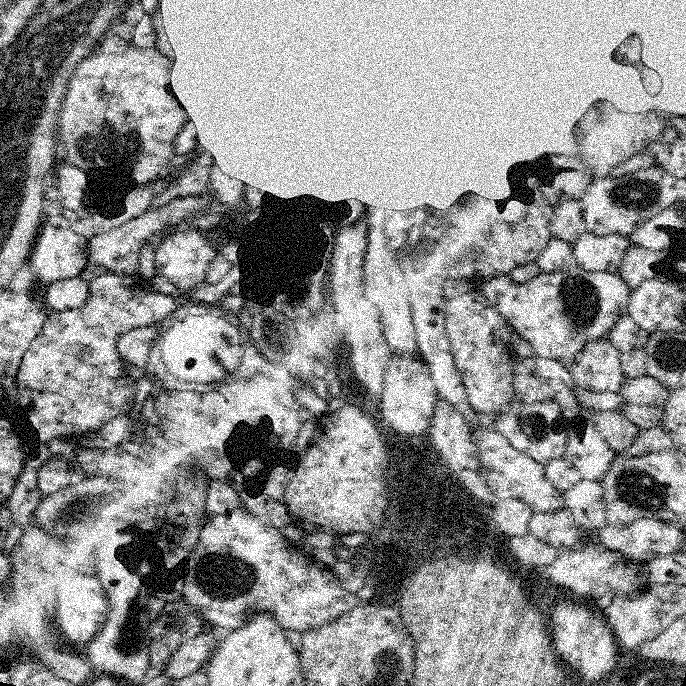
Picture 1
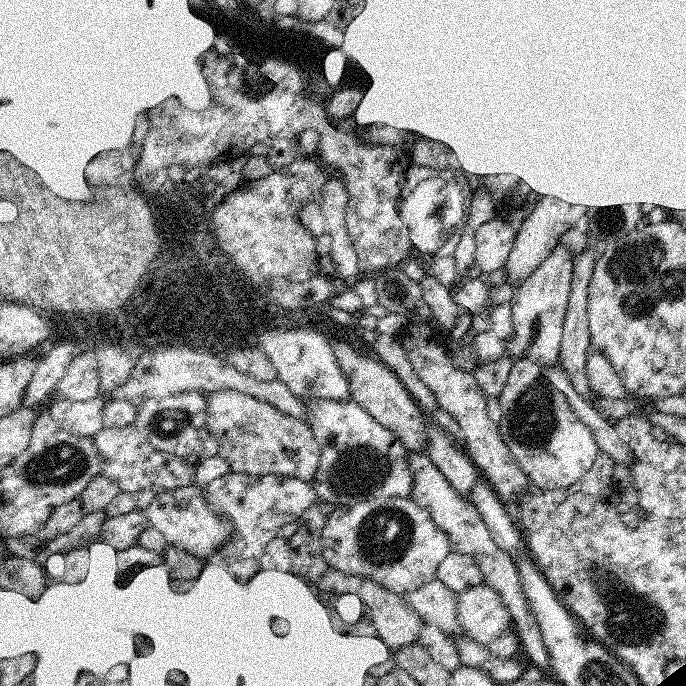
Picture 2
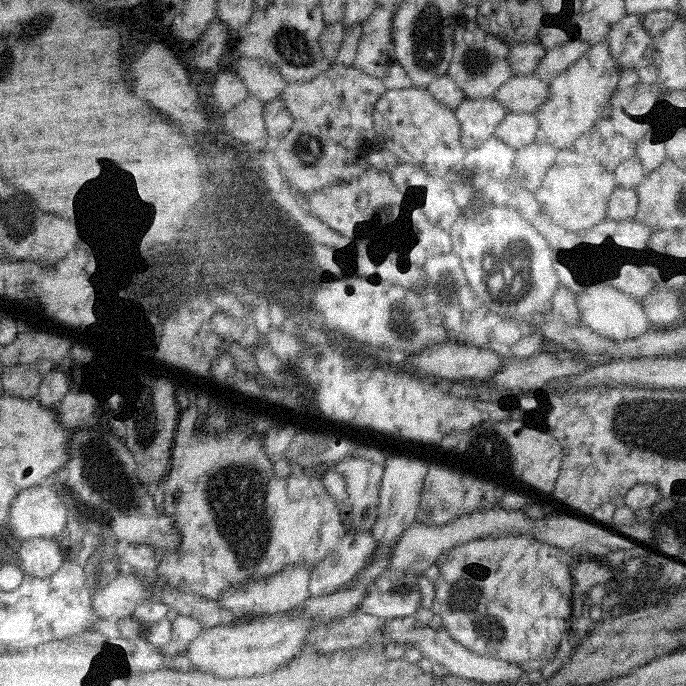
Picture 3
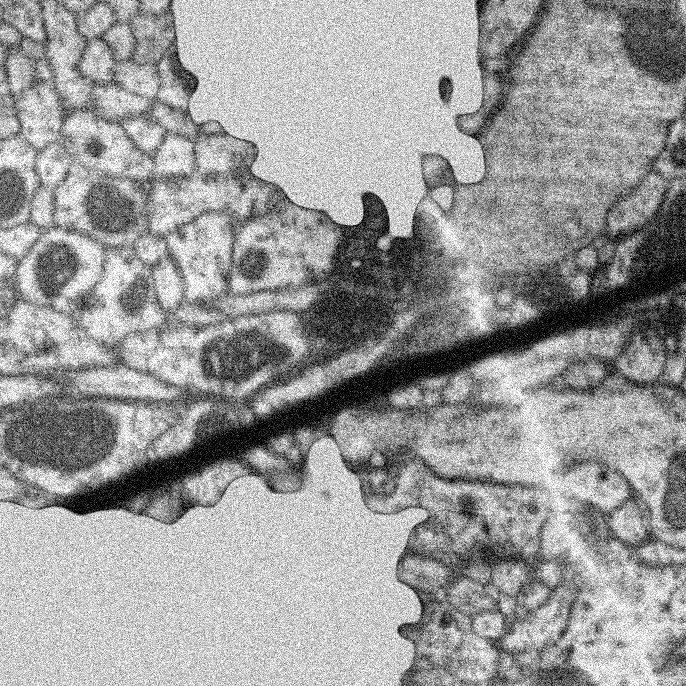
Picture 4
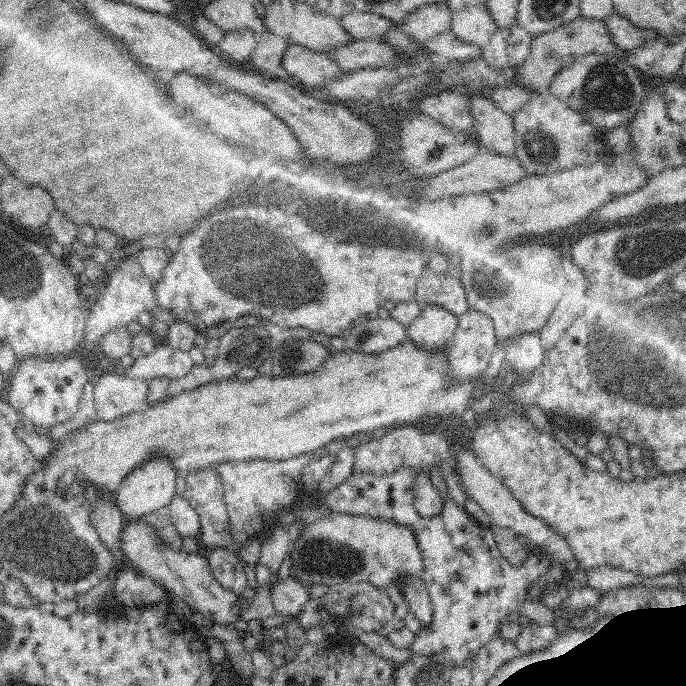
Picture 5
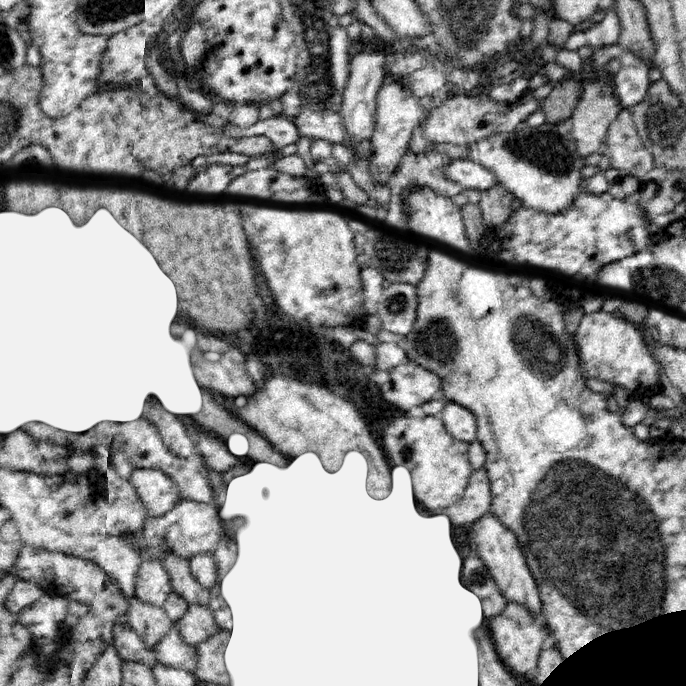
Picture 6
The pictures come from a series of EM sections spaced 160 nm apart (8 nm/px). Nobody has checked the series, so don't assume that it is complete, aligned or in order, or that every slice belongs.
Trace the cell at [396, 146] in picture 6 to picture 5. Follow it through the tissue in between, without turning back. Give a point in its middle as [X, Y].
[149, 489]

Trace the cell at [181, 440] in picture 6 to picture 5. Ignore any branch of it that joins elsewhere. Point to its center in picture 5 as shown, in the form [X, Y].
[312, 69]

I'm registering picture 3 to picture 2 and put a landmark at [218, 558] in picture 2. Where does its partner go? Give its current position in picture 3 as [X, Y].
[447, 119]

